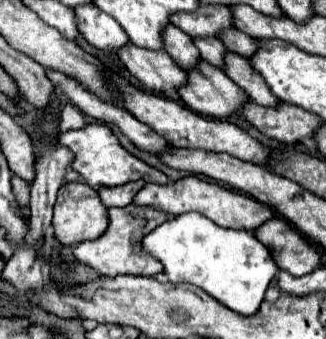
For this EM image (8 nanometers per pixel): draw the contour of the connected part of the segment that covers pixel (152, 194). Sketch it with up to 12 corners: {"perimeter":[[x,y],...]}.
{"perimeter":[[216,182],[146,184],[134,204],[250,230],[274,210]]}

